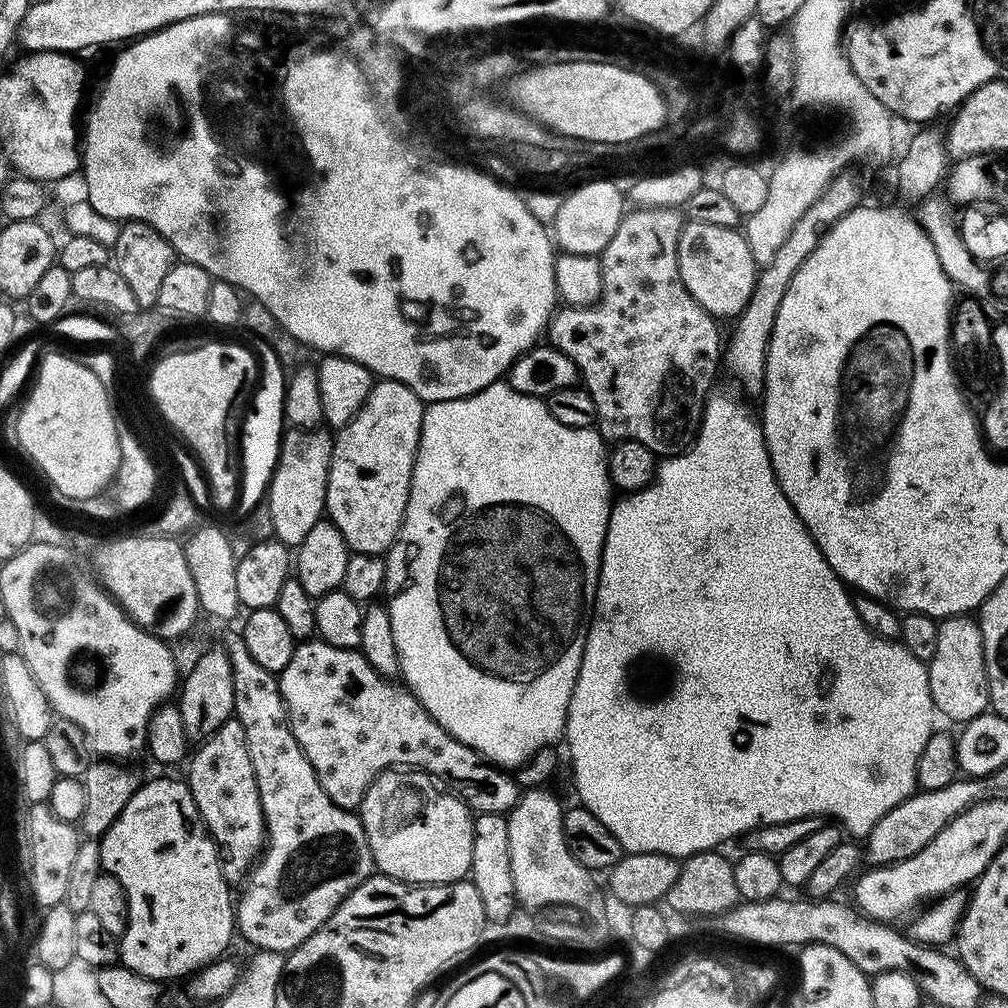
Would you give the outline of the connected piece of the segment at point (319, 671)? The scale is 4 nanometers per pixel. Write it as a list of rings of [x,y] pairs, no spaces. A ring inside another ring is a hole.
[[[319,638],[297,643],[293,647],[290,662],[286,662],[284,669],[278,674],[278,683],[288,711],[290,730],[298,740],[302,754],[310,758],[310,766],[314,766],[314,774],[318,774],[322,790],[326,790],[326,794],[330,794],[330,798],[338,806],[349,810],[359,809],[374,777],[388,768],[401,766],[418,768],[441,781],[453,780],[456,784],[468,784],[463,795],[473,809],[481,807],[484,812],[507,814],[520,803],[522,788],[508,777],[511,775],[507,771],[497,768],[491,762],[485,762],[471,744],[463,744],[456,737],[448,736],[446,730],[442,730],[438,722],[430,718],[430,714],[407,687],[395,688],[392,682],[379,676],[370,662],[366,662],[363,652],[355,648],[330,646]],[[476,784],[484,784],[484,796]]]

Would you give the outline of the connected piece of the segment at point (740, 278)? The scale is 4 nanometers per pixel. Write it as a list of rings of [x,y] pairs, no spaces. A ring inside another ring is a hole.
[[[697,218],[690,219],[680,229],[676,257],[678,270],[686,290],[712,316],[736,318],[748,305],[756,285],[758,265],[743,231],[726,225],[711,225]]]

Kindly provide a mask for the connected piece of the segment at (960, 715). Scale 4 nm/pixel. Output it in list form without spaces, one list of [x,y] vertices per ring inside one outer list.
[[[968,614],[941,619],[939,626],[934,658],[927,661],[930,694],[937,713],[943,719],[945,716],[948,720],[957,720],[957,725],[963,726],[990,708],[982,630]]]

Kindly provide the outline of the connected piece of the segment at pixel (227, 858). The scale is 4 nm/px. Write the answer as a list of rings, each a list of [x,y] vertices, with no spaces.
[[[230,718],[201,744],[204,745],[196,753],[191,753],[192,765],[188,768],[186,783],[209,836],[216,841],[224,879],[236,886],[247,877],[266,844],[258,778],[254,774],[254,762],[250,762],[250,750],[246,750],[242,722]]]

